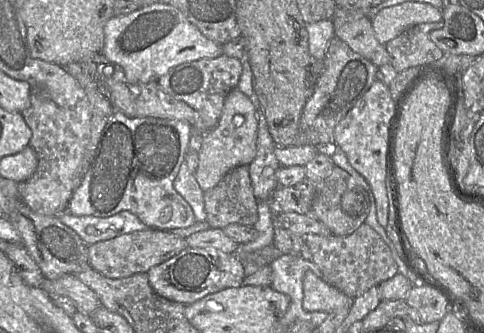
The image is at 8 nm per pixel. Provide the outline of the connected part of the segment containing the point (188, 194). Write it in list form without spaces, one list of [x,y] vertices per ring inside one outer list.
[[[185,160],[182,162],[179,172],[173,181],[173,186],[190,205],[196,222],[206,221],[204,191],[200,188],[195,174],[189,171]]]

